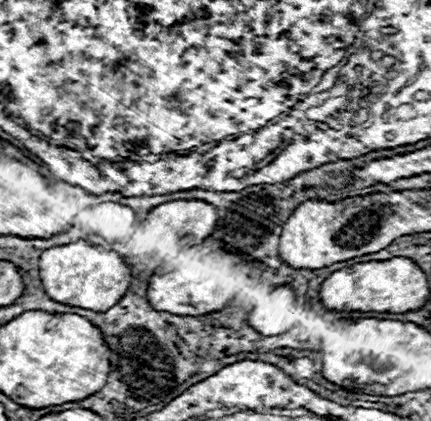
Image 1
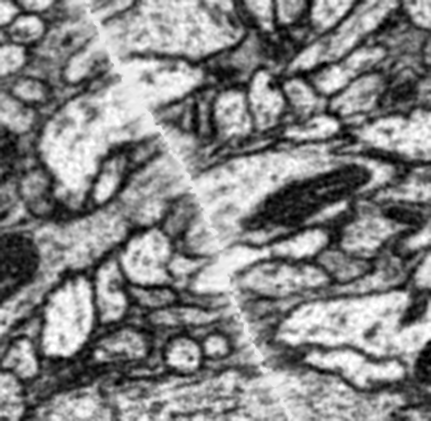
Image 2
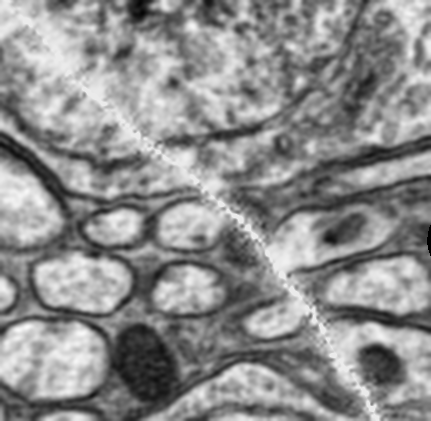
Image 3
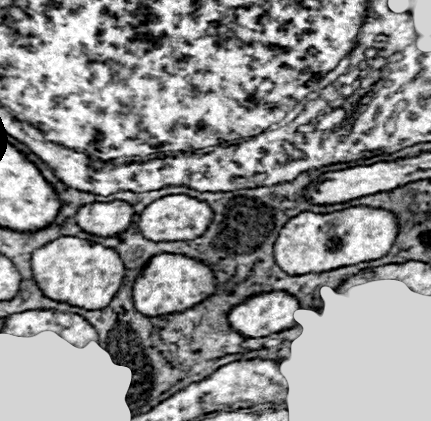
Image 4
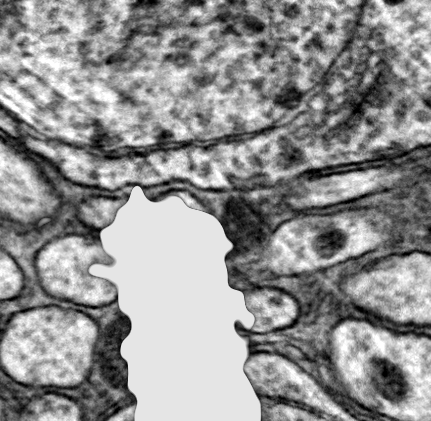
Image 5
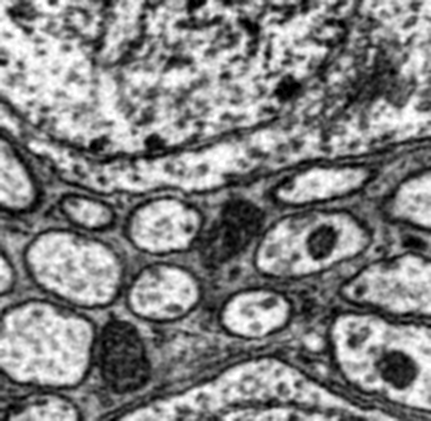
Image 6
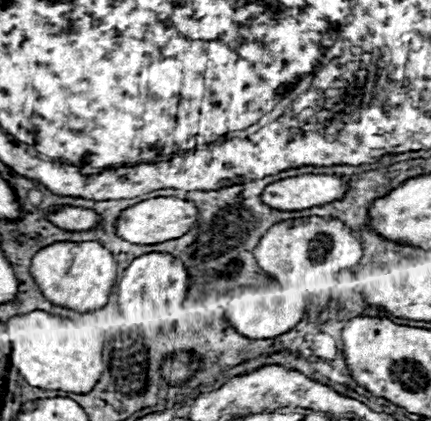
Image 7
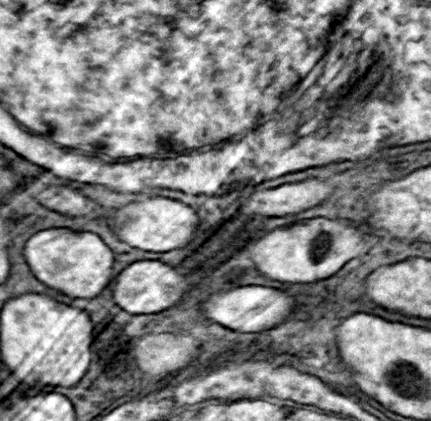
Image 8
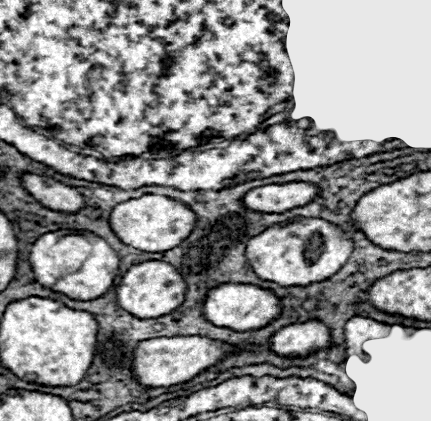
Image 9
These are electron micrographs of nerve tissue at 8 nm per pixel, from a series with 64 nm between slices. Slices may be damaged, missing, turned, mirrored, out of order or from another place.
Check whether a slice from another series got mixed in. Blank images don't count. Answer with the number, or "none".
2

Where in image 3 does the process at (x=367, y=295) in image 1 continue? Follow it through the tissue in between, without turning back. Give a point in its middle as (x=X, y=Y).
(x=396, y=285)

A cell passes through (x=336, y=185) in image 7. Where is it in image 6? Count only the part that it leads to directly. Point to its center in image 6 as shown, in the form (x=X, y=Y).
(x=315, y=184)

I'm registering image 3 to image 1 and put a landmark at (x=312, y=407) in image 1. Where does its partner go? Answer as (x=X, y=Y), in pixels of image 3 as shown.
(x=315, y=416)

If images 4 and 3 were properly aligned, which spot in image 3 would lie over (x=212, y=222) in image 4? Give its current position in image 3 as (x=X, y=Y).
(x=221, y=232)

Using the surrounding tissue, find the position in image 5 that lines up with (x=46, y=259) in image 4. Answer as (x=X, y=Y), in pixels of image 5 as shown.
(x=50, y=259)

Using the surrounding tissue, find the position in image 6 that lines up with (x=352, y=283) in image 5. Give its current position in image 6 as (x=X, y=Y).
(x=346, y=283)

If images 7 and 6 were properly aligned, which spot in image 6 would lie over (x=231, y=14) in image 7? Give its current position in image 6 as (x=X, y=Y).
(x=239, y=18)

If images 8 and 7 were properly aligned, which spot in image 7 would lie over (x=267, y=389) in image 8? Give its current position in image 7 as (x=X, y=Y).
(x=278, y=400)

